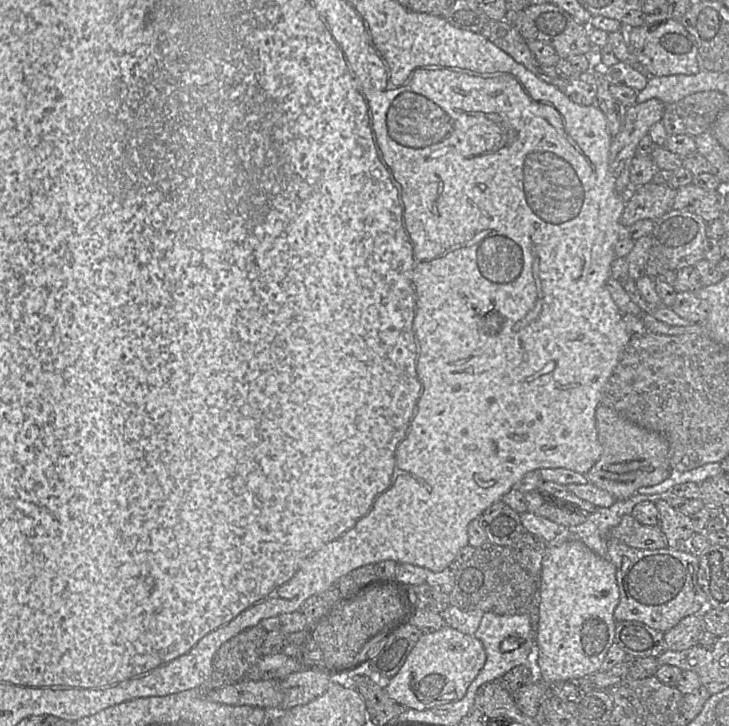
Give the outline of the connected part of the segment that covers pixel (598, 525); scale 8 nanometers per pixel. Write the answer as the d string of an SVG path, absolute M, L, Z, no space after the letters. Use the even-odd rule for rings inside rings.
M636 493L626 499L617 499L609 507L599 507L589 513L586 520L576 526L565 527L554 540L561 538L578 539L584 542L593 552L606 557L608 532L615 527L624 515L632 514L633 507L645 500L657 501L666 498L666 494Z

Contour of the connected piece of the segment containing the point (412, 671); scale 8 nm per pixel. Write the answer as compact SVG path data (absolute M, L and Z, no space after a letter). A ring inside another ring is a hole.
M446 625L438 631L422 633L398 673L389 681L381 682L384 682L384 688L389 697L404 708L427 710L437 705L461 700L483 668L485 661L486 652L478 638Z

